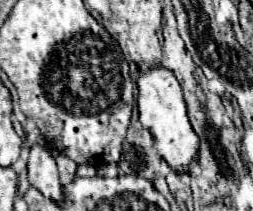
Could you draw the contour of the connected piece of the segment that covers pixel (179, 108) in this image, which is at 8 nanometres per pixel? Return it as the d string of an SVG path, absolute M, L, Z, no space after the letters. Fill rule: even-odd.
M153 67L149 71L139 71L139 119L145 129L155 139L157 153L167 161L167 165L177 173L189 173L199 151L199 137L195 135L181 93L181 85L169 69Z

